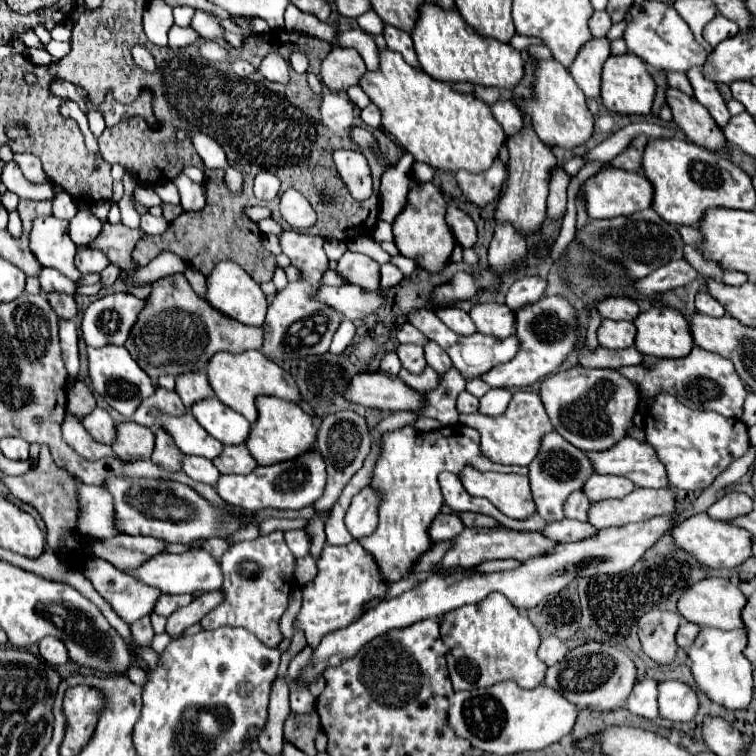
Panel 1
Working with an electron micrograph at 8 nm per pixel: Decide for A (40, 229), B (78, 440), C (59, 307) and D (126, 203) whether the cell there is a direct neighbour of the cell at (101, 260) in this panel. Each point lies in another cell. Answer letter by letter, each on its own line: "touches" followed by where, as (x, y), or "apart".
A: touches (76, 263)
B: apart
C: apart
D: apart

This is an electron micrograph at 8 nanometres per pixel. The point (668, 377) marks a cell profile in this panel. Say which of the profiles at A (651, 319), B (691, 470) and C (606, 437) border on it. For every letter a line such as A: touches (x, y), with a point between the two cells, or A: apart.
A: touches (674, 357)
B: touches (697, 408)
C: touches (633, 381)

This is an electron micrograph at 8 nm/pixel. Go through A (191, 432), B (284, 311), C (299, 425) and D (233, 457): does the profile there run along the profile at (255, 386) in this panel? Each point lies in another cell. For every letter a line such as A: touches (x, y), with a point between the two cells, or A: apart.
A: apart
B: touches (269, 357)
C: touches (272, 396)
D: apart

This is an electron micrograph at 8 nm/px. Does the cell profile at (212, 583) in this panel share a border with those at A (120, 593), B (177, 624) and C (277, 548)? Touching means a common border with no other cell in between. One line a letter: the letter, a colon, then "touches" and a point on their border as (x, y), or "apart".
A: touches (144, 581)
B: touches (211, 590)
C: touches (222, 573)

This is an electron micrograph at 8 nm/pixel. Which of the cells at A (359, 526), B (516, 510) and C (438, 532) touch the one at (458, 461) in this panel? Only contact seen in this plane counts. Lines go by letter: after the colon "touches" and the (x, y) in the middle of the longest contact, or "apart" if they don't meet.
A: touches (377, 511)
B: touches (492, 471)
C: touches (431, 527)

